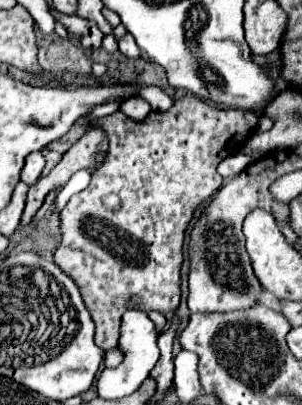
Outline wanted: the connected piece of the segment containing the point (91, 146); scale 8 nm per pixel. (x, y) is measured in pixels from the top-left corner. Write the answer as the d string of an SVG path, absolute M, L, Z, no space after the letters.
M102 126L90 128L62 158L62 162L50 172L50 176L40 178L38 184L32 184L28 190L28 198L26 198L26 208L22 214L22 224L28 224L32 220L32 216L36 214L36 210L42 206L44 198L48 192L52 192L54 188L66 184L70 180L70 176L82 168L92 168L96 154L108 150L108 136L102 130Z

